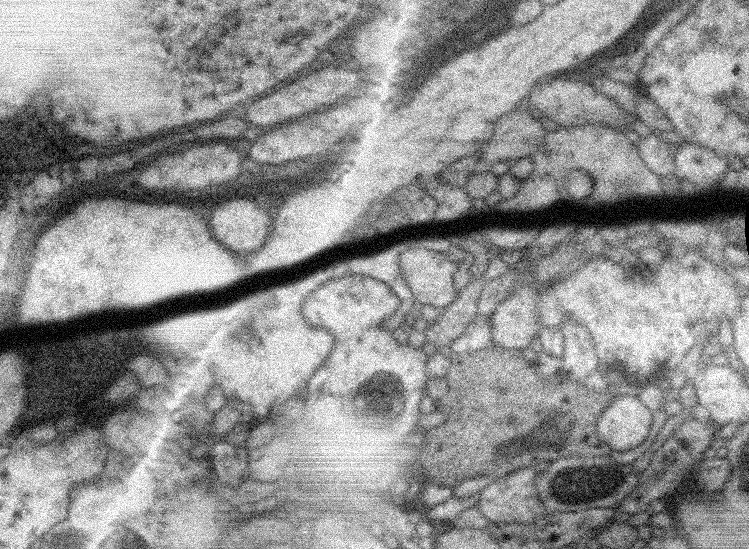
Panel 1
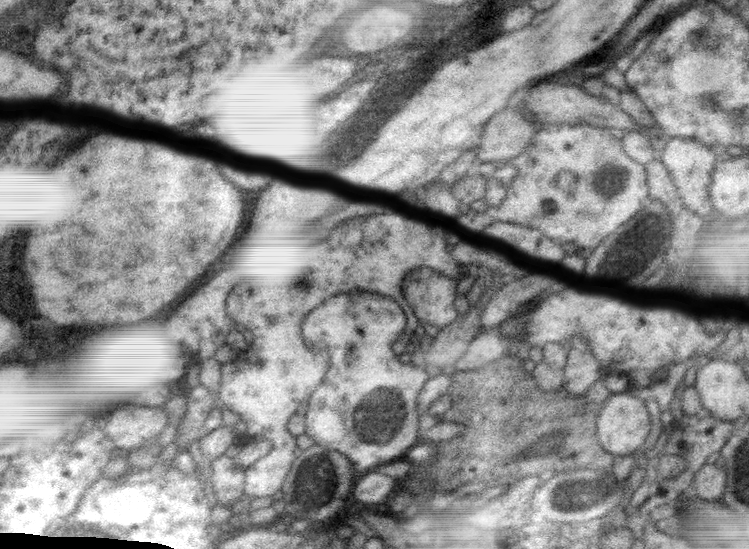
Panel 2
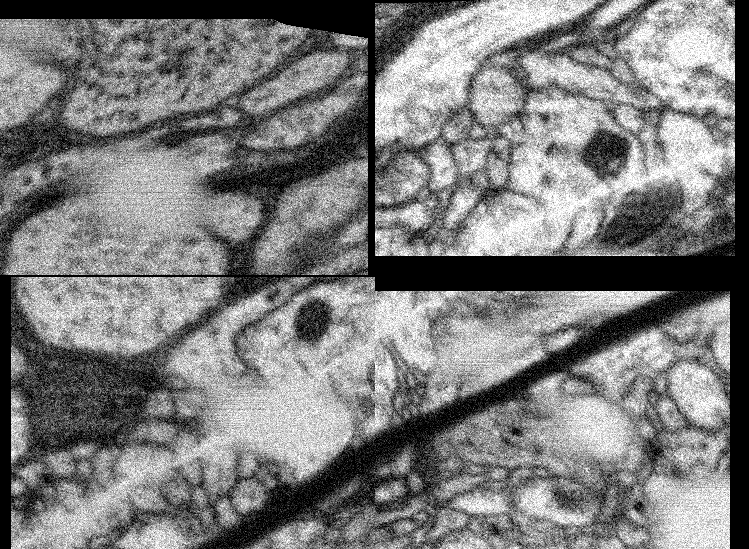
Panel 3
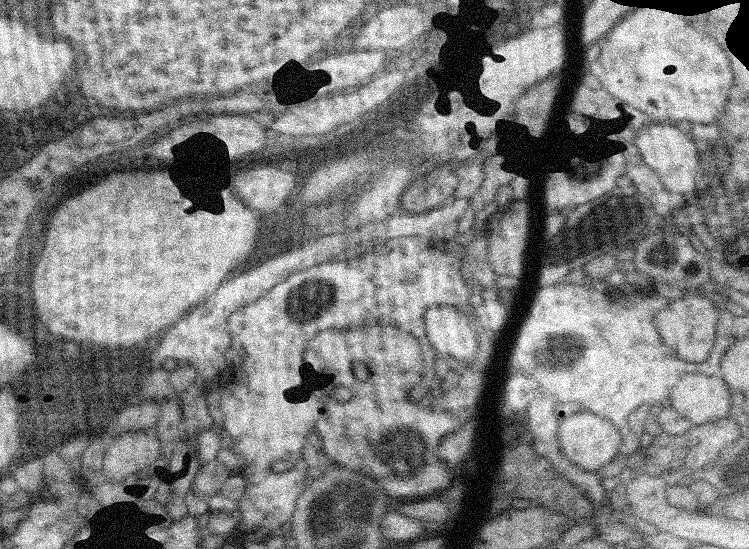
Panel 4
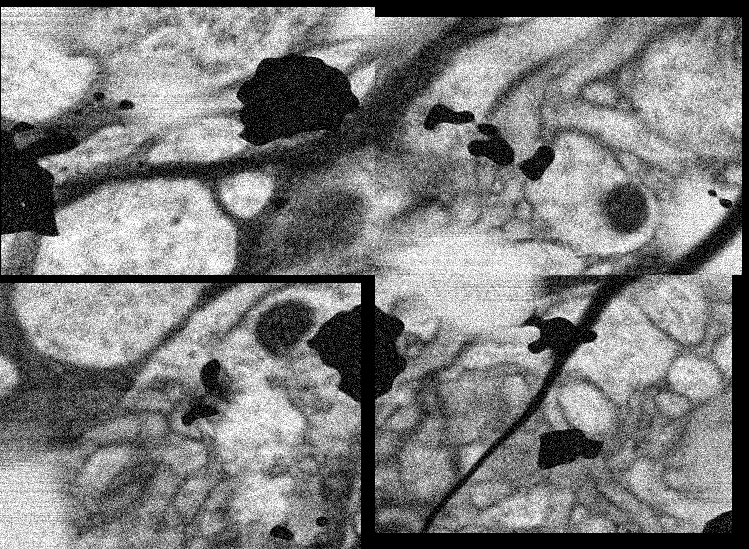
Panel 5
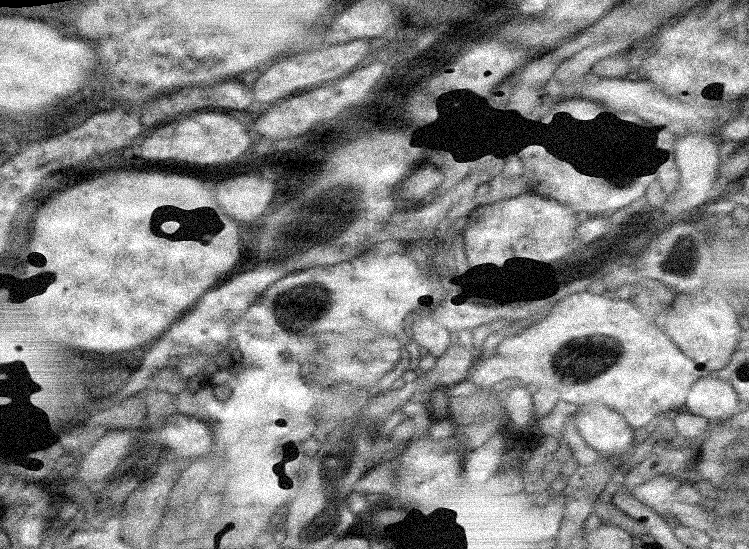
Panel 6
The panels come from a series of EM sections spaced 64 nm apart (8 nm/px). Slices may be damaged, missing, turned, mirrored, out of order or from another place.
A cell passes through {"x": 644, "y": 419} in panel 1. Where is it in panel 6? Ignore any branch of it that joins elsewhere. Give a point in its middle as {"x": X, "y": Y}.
{"x": 604, "y": 430}

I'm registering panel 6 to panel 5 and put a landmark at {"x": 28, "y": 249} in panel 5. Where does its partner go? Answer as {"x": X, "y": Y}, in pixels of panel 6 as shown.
{"x": 23, "y": 236}

